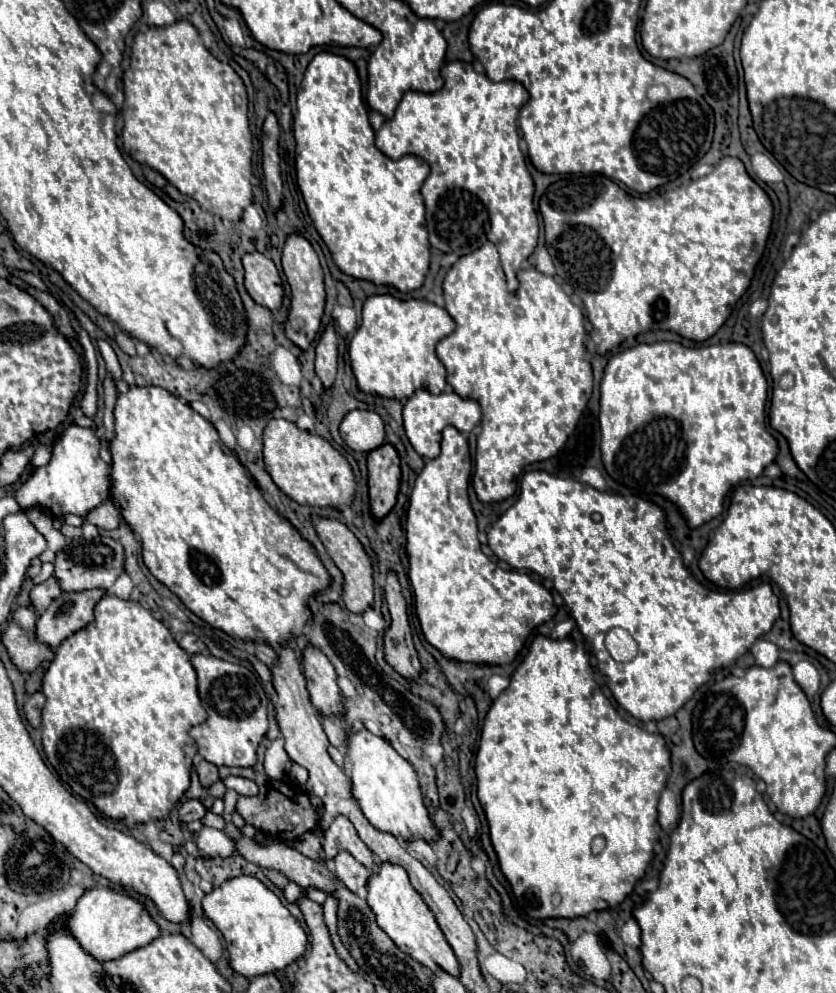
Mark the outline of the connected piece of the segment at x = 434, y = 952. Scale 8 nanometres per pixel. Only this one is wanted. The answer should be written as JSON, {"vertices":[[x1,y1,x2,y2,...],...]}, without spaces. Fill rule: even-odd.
{"vertices":[[386,861,380,863,378,871,372,871,366,881,366,901,376,915,378,927,396,943,396,947,400,951,404,951,406,955,420,961,422,965,426,965,432,971,436,967,442,967,446,973,458,977,460,967,458,967,452,947,446,943,432,911,426,907,422,897,410,885,408,875,402,867,398,867,394,863,386,863]]}

